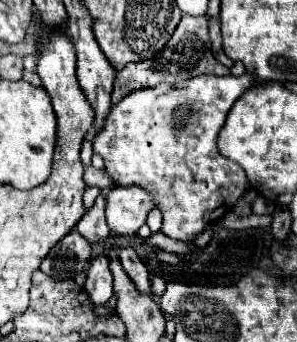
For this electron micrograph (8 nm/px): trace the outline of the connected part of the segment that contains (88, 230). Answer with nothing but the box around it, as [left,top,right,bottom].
[74,195,110,243]

